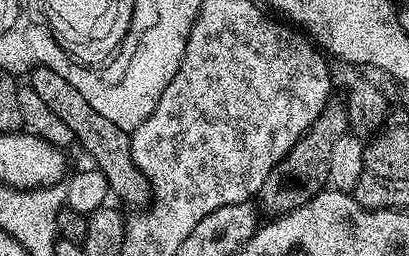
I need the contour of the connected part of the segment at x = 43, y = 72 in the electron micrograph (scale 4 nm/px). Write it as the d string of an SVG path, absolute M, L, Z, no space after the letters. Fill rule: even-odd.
M43 67L33 69L30 74L30 84L33 91L38 94L38 99L42 99L42 103L46 103L46 107L50 107L50 111L54 111L54 115L58 115L58 119L62 119L66 127L70 127L78 145L80 141L81 147L92 156L91 164L100 169L102 175L106 175L111 196L133 205L131 207L133 210L143 210L151 202L152 188L146 175L142 175L142 171L134 163L129 130L114 127L110 119L98 115L98 111L94 111L94 107L90 107L86 99L82 99L82 91L74 91L74 87L70 87L70 83L54 71Z

